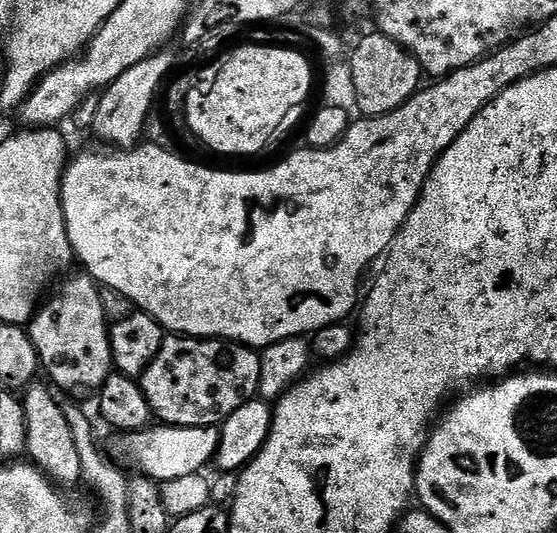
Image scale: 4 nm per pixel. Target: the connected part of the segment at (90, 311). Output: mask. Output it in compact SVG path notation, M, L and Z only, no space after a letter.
M78 272L75 278L69 278L67 277L53 291L54 295L51 293L39 305L38 313L30 319L28 323L30 339L32 344L36 344L38 361L44 374L47 374L45 377L59 391L97 392L109 380L114 370L114 357L110 343L112 322L111 319L106 319L106 306L102 303L103 291L99 283L85 272Z

